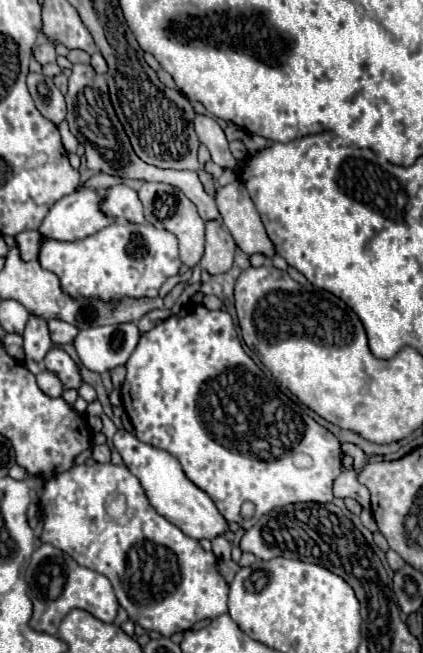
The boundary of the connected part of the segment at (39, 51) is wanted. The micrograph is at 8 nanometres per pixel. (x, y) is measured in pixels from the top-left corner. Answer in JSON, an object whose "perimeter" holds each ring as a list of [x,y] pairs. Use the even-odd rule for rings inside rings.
{"perimeter":[[[45,42],[41,46],[35,46],[33,48],[33,56],[39,64],[49,64],[49,62],[55,62],[57,54],[55,54],[55,46],[51,42]]]}

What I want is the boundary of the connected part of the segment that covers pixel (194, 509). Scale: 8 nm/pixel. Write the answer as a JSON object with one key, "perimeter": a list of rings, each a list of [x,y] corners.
{"perimeter":[[[123,428],[115,432],[113,446],[121,454],[125,466],[141,480],[151,506],[163,518],[167,518],[169,522],[179,526],[187,536],[191,536],[195,540],[203,540],[203,538],[213,540],[213,538],[229,532],[229,524],[223,518],[223,514],[217,510],[213,500],[201,488],[197,488],[191,480],[187,480],[187,476],[181,470],[181,464],[169,452],[141,442],[135,434],[131,434]]]}

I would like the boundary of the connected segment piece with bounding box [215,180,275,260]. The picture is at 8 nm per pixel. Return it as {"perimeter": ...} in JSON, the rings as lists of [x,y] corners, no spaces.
{"perimeter":[[[235,180],[219,188],[215,202],[225,228],[231,232],[235,244],[245,254],[263,254],[269,260],[275,256],[275,246],[269,240],[259,212],[249,198],[243,182]]]}

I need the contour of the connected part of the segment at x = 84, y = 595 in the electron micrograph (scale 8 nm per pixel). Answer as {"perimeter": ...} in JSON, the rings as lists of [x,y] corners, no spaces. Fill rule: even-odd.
{"perimeter":[[[43,544],[33,552],[25,580],[27,580],[27,596],[33,602],[33,616],[29,620],[29,626],[37,632],[55,636],[61,620],[73,608],[87,610],[103,622],[113,622],[117,616],[119,602],[113,594],[109,580],[95,570],[79,566],[71,556],[67,556],[63,550],[51,544]]]}

